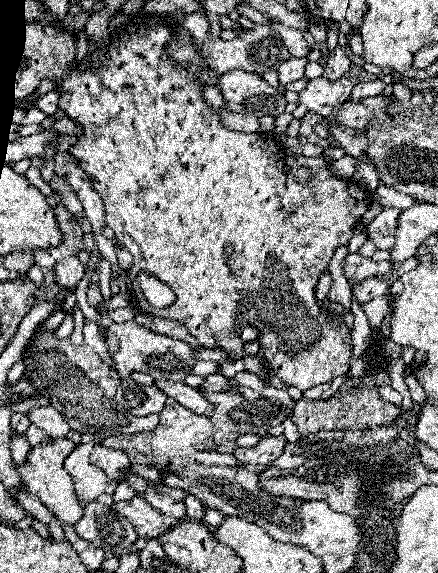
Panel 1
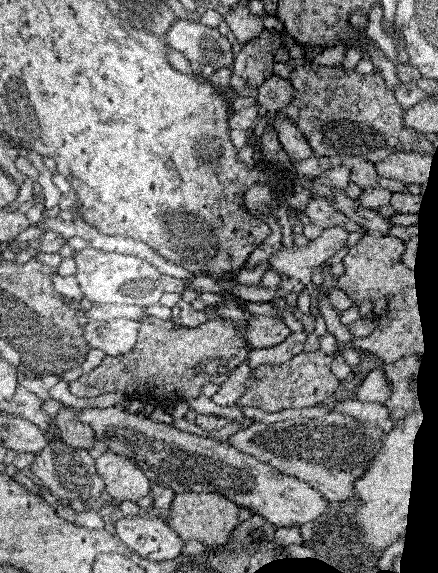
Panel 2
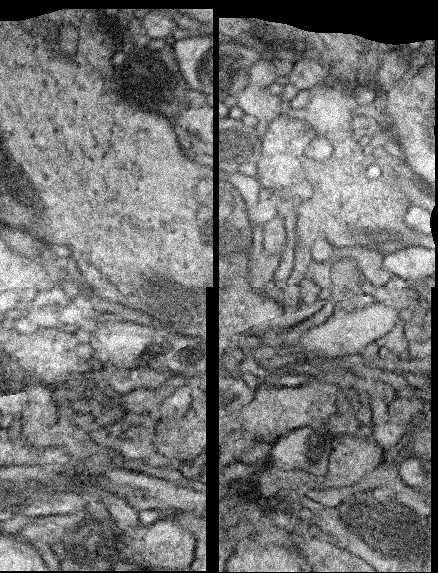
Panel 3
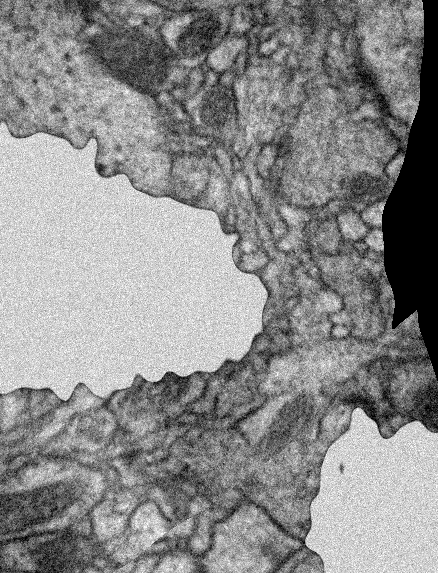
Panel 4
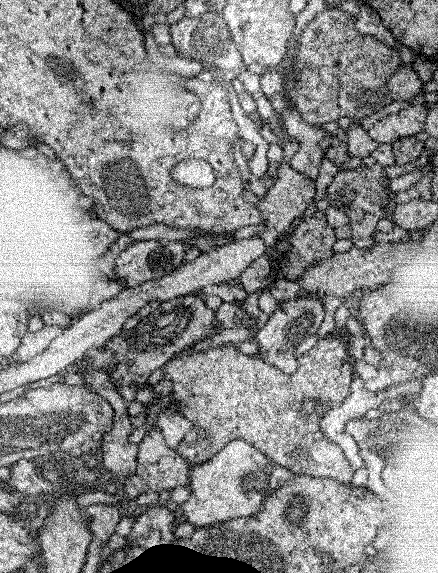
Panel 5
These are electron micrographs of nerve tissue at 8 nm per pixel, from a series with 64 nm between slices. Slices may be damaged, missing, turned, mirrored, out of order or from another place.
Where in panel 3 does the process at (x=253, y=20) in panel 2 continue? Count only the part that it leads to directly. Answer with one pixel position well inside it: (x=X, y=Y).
(x=260, y=102)

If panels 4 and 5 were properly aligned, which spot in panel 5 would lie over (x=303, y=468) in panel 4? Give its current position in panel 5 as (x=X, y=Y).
(x=286, y=402)

